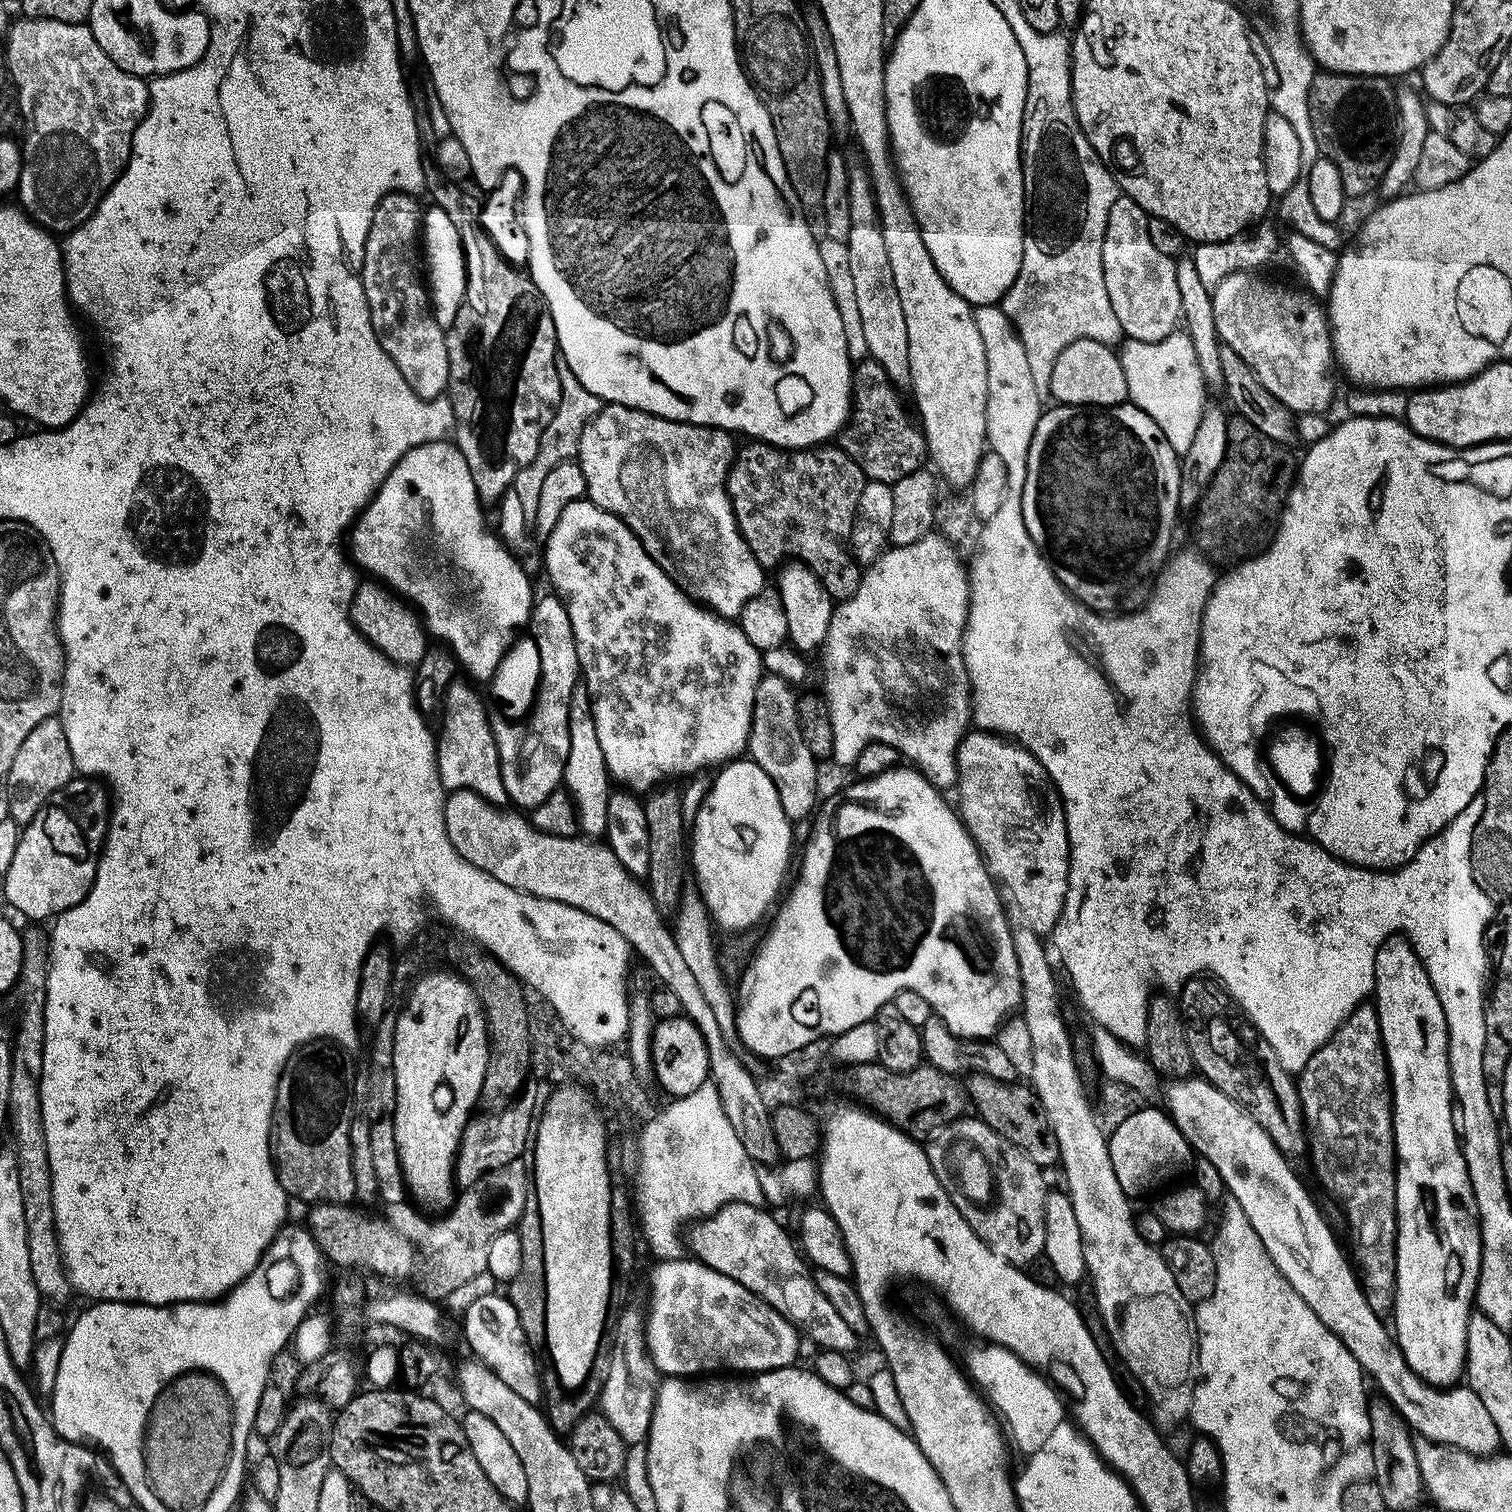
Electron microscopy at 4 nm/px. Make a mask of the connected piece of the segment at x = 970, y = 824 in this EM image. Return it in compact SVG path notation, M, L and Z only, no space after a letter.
M972 730L964 737L960 747L956 750L956 783L954 792L960 795L960 808L958 804L960 821L963 822L964 829L971 834L976 848L983 856L985 864L988 865L988 873L992 875L992 879L1002 889L1003 895L1007 899L1009 896L1016 903L1018 911L1024 912L1025 918L1028 919L1025 920L1026 926L1038 933L1040 937L1047 937L1047 932L1050 931L1049 933L1051 933L1059 925L1060 915L1064 912L1064 899L1066 899L1066 890L1068 889L1068 827L1066 826L1066 814L1064 813L1064 804L1060 800L1060 793L1053 786L1052 778L1049 776L1048 771L1040 765L1040 759L1033 756L1027 748L1009 742L1003 735L993 734L987 730Z

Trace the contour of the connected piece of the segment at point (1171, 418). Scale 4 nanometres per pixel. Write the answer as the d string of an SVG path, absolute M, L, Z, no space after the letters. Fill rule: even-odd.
M1165 335L1154 340L1125 339L1118 355L1120 365L1124 367L1126 374L1128 400L1138 405L1146 414L1150 414L1150 418L1158 422L1162 434L1166 434L1166 442L1170 442L1170 446L1177 454L1183 454L1190 450L1194 434L1198 431L1198 422L1206 407L1206 385L1182 384L1182 378L1168 378L1168 352L1170 338Z

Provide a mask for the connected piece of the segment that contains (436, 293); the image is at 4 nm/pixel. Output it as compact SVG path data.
M442 206L436 208L425 207L422 212L422 237L424 236L424 244L428 247L428 280L426 276L426 284L430 289L430 303L434 309L434 315L438 326L448 330L453 327L452 323L456 320L456 315L463 309L466 304L466 289L468 286L468 273L466 271L466 248L460 238L460 231L456 229L455 222L450 218L450 214L446 214L446 210Z

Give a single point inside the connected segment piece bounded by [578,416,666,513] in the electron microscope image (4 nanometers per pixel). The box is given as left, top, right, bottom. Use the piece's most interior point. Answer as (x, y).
(604, 440)

